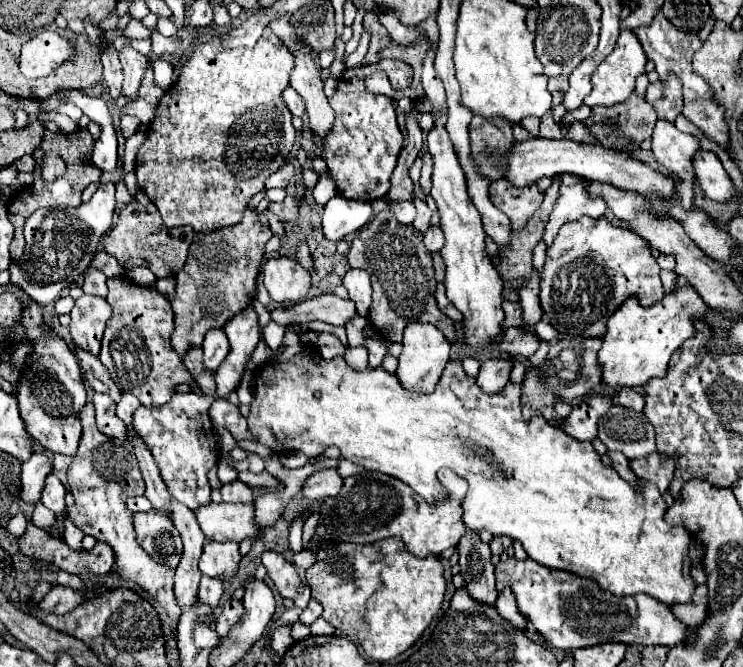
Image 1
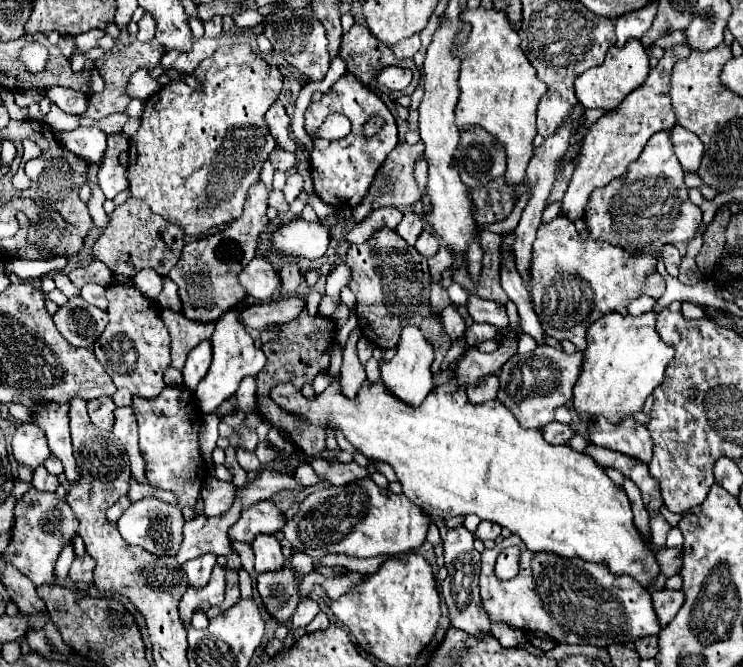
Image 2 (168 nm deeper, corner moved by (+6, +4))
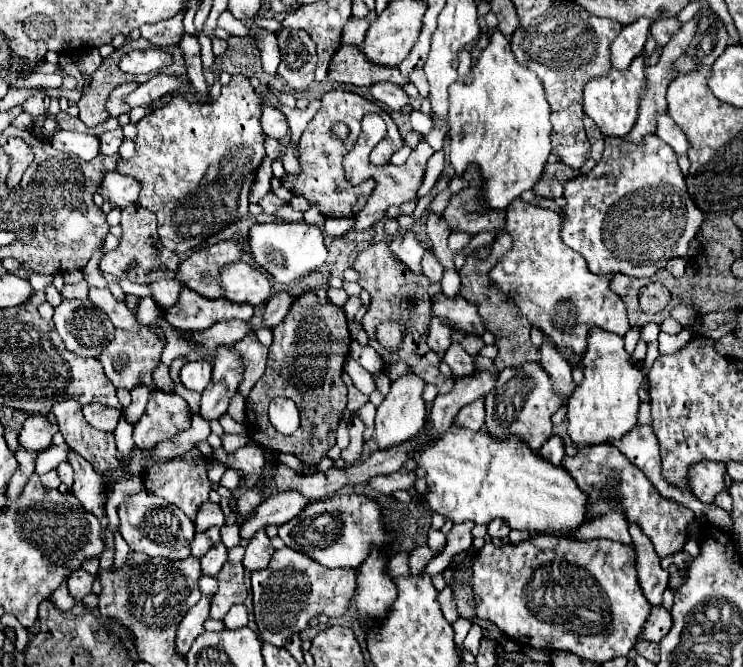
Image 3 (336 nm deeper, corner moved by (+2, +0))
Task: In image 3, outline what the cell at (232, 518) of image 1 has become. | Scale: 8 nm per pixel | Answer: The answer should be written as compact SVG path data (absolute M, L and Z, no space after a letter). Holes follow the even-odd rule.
M294 490L280 492L274 498L266 498L260 506L256 506L254 514L242 524L240 536L244 540L250 540L258 530L266 530L272 524L282 526L284 522L296 518L306 504L308 500Z

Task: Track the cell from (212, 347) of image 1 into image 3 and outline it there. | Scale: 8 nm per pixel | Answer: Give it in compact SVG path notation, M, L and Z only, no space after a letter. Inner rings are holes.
M196 360L196 362L186 362L180 370L180 380L188 390L202 392L212 378L212 366L206 360Z

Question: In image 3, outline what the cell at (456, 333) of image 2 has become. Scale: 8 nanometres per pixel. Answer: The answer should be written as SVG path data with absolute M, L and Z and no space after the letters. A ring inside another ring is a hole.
M454 342L454 344L446 350L444 362L452 368L454 378L464 378L464 376L474 374L474 362L472 362L472 356L466 354L466 352L462 350L462 346L458 346L458 342Z

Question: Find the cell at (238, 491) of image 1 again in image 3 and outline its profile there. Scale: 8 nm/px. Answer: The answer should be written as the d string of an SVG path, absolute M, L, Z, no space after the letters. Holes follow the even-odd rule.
M212 500L204 502L202 508L198 510L198 518L196 518L196 530L206 530L210 526L224 526L226 524L226 516L224 510L220 508L220 504L214 504Z

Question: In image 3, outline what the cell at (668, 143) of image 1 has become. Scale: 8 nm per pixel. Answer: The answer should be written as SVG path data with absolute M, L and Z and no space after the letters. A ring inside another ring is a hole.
M606 136L602 160L590 172L566 182L564 198L568 220L562 224L562 240L584 256L594 274L622 272L648 278L668 260L686 256L704 222L686 190L674 150L658 136L648 136L644 146Z

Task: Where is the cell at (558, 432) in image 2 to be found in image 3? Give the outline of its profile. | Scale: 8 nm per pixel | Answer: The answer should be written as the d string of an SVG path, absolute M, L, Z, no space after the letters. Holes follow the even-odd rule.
M550 436L550 438L542 444L542 448L538 450L538 454L540 454L542 458L550 460L552 464L560 464L562 458L564 458L564 442L562 442L562 438L560 438L560 436Z

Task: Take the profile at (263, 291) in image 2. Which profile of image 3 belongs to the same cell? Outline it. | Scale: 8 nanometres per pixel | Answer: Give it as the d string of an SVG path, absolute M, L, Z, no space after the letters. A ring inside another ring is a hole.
M234 262L222 268L222 288L232 302L264 304L270 298L270 278L266 270L258 270L246 262Z

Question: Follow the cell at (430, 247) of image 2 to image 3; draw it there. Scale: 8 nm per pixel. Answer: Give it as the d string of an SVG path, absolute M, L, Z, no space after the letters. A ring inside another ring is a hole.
M426 250L426 252L424 252L422 272L424 272L432 282L440 282L440 278L442 278L442 266L438 266L438 258L434 258L434 252L432 252L432 250Z

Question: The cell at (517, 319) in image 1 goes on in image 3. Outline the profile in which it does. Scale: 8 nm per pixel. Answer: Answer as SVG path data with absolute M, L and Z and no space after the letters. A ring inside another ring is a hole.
M438 292L436 296L432 296L432 314L450 322L456 330L472 332L478 336L486 332L486 326L482 322L478 306L468 302L462 296L446 298L446 294Z

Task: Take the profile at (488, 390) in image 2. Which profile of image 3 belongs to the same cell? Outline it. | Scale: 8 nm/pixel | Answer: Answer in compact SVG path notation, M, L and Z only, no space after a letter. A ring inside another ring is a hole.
M482 400L472 402L472 404L466 404L458 412L458 416L454 418L454 424L464 426L468 430L480 430L482 424L484 424L484 406L482 406Z

